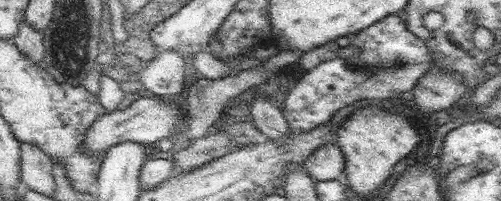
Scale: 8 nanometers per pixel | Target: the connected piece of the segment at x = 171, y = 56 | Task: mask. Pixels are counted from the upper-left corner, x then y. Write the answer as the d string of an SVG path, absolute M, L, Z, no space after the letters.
M159 50L140 71L139 80L145 90L160 96L182 97L187 87L186 61L180 51Z

